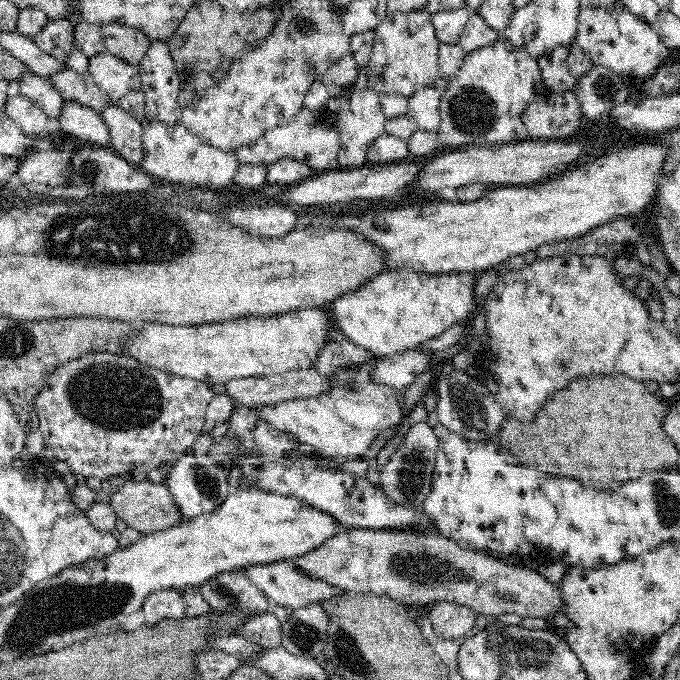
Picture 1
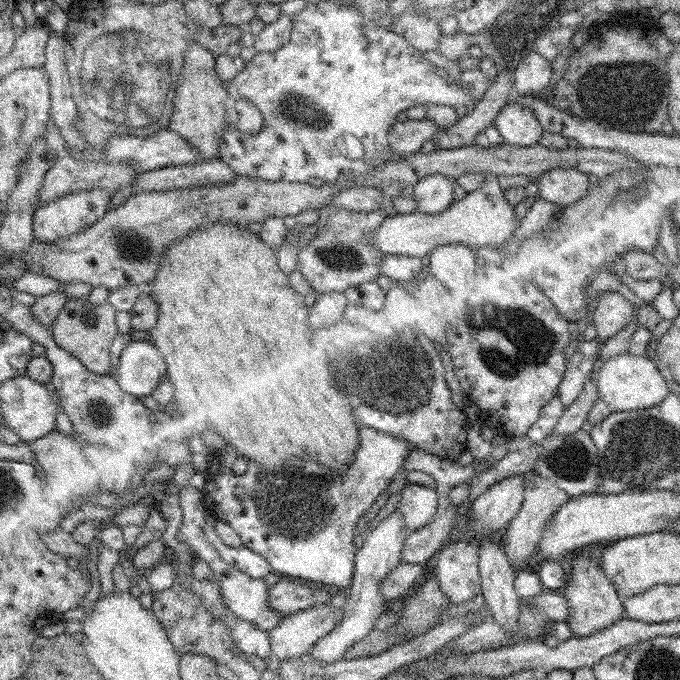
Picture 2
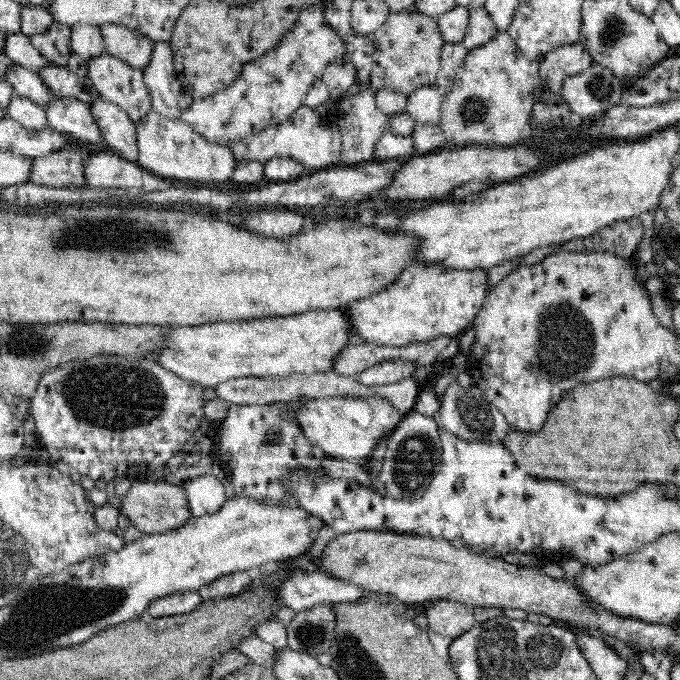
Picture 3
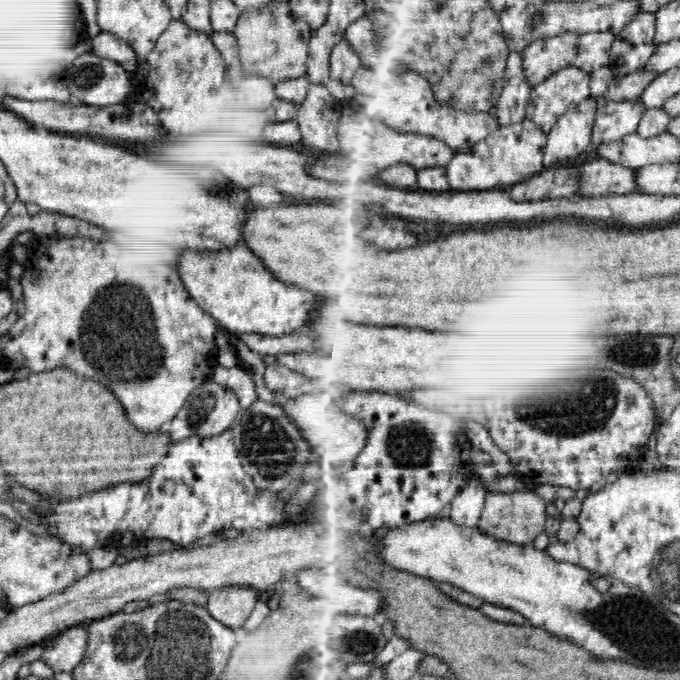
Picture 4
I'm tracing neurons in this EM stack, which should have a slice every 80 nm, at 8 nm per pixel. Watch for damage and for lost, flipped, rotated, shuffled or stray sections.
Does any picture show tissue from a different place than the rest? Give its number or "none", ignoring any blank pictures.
2

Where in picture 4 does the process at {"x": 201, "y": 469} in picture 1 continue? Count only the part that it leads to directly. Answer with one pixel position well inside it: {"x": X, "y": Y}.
{"x": 465, "y": 509}

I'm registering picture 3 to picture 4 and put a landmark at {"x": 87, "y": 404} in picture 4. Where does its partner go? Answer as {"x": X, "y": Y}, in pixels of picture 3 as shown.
{"x": 593, "y": 414}

